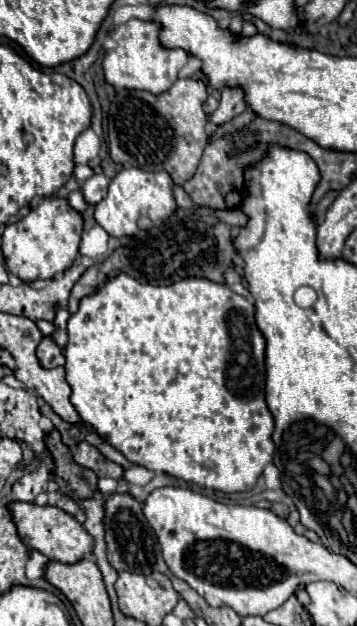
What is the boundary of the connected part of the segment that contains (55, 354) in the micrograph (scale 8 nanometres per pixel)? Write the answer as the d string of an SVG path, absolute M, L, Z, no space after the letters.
M44 336L44 338L42 338L42 342L38 344L36 354L38 354L38 358L40 358L40 364L44 364L44 368L54 368L54 366L64 364L64 354L62 354L62 350L56 346L56 342L54 342L52 336Z

